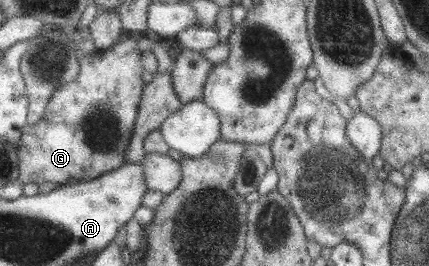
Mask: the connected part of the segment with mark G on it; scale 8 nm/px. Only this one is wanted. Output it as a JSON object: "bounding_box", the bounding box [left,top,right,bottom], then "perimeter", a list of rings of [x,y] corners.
{"bounding_box":[20,38,146,187],"perimeter":[[[138,38],[122,39],[113,48],[99,50],[81,59],[82,70],[73,82],[63,85],[51,98],[44,119],[26,127],[20,144],[21,175],[23,184],[53,182],[59,187],[81,180],[99,178],[128,163],[128,152],[134,139],[140,115],[140,106],[146,91],[143,81],[143,56]]]}

